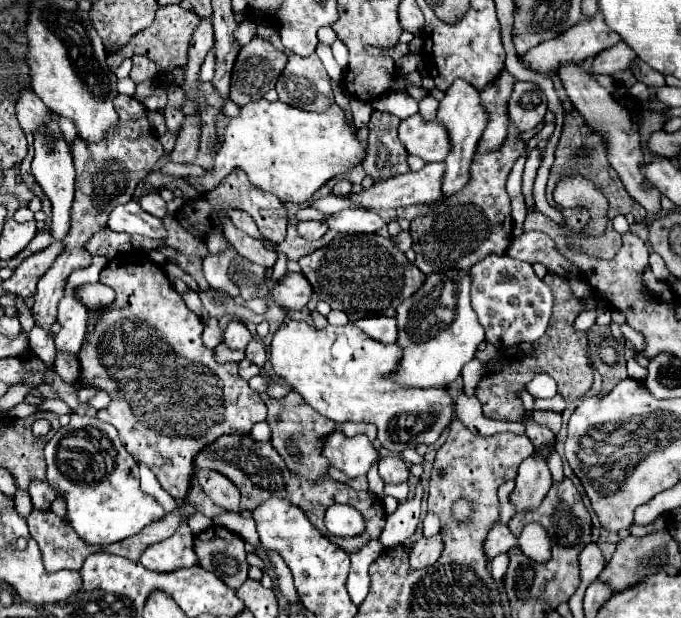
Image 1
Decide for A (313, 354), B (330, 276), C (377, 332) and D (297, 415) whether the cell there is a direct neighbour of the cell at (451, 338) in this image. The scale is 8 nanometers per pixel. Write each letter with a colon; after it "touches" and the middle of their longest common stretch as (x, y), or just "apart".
A: touches (405, 385)
B: touches (411, 295)
C: touches (396, 327)
D: apart

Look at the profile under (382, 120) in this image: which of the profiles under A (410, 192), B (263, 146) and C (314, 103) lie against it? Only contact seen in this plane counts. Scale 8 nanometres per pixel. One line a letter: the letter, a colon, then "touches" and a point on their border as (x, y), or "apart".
A: touches (392, 176)
B: touches (365, 154)
C: apart

